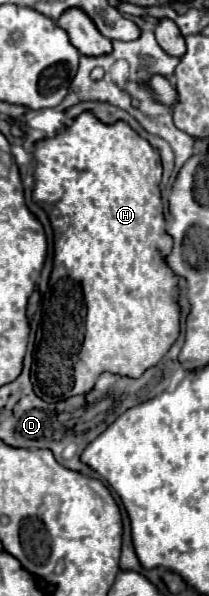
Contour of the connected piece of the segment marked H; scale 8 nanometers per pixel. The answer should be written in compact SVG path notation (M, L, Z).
M83 111L79 117L73 119L69 127L59 131L53 137L45 137L33 145L33 201L49 215L51 227L53 227L53 271L49 277L49 289L47 299L43 301L43 323L37 331L35 341L35 363L31 369L31 383L35 387L35 393L45 401L61 401L73 395L85 395L93 389L97 377L103 371L127 375L127 377L141 377L143 371L157 365L161 357L169 351L171 343L179 335L179 307L173 299L177 293L177 275L165 265L163 257L171 251L171 237L165 233L165 219L163 219L163 203L161 203L161 157L159 153L143 139L139 137L125 121L115 121L111 125L101 123L91 111Z

